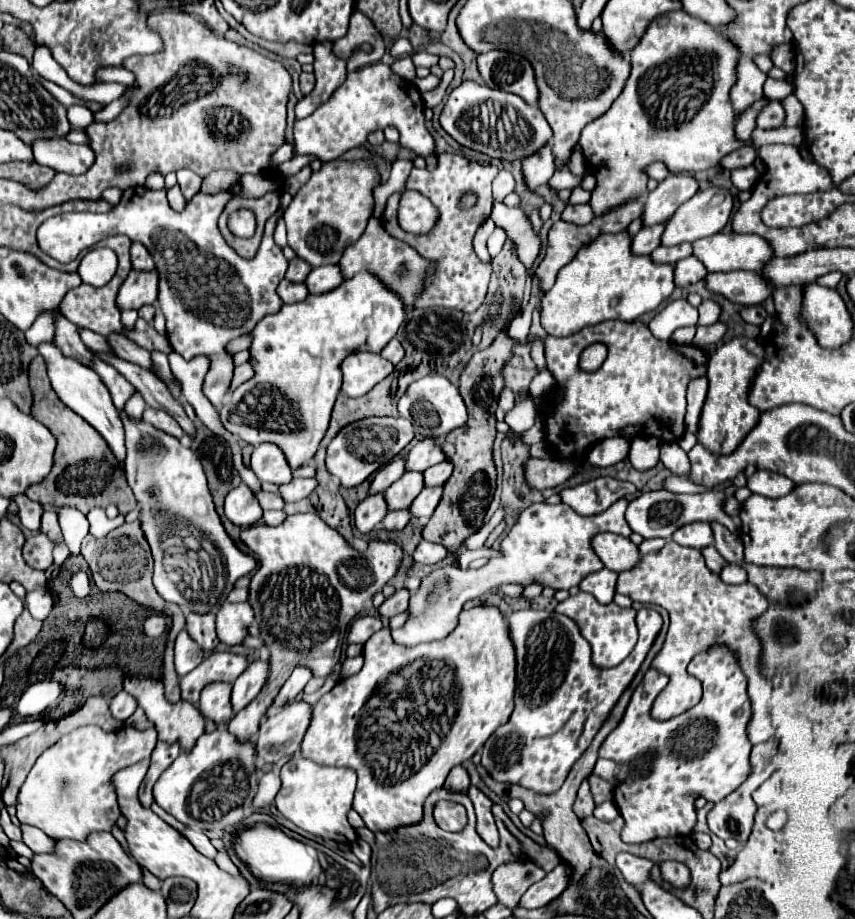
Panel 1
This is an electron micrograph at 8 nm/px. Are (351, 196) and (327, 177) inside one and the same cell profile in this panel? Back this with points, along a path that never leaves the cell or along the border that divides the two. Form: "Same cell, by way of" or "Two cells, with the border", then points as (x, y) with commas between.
Same cell, by way of (343, 181)

